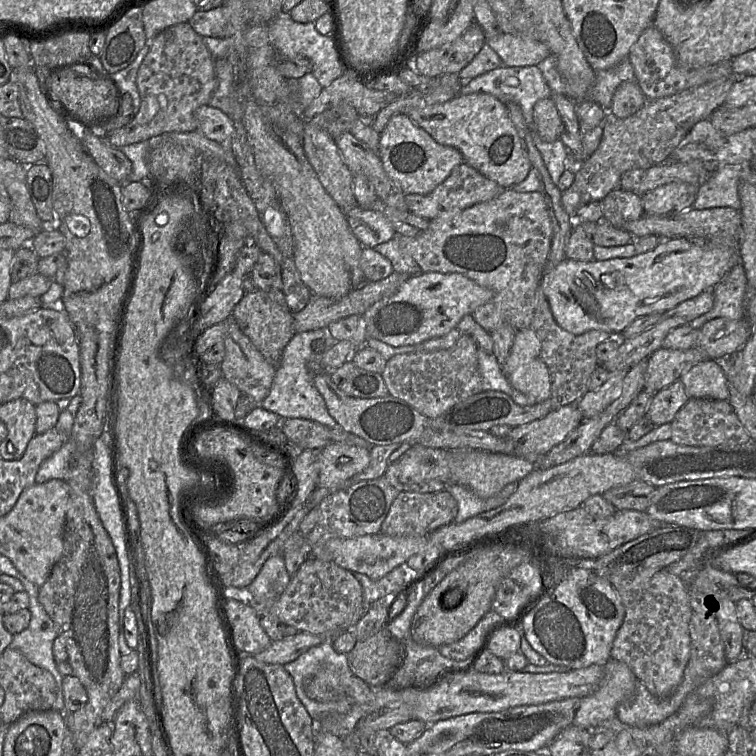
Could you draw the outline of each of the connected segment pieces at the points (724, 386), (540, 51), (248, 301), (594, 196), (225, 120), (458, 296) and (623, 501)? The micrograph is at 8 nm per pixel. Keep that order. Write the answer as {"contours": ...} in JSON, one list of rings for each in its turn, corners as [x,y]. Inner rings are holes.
{"contours":[[[[704,360],[683,373],[679,380],[690,398],[728,400],[730,397],[727,374],[719,360]]],[[[500,32],[486,39],[486,43],[500,56],[503,64],[509,67],[537,65],[551,55],[549,47],[537,40]]],[[[258,290],[244,295],[233,309],[232,317],[243,334],[251,340],[264,358],[277,369],[281,364],[284,348],[296,334],[292,314],[273,300],[269,292]]],[[[736,76],[719,79],[671,96],[647,100],[640,110],[627,118],[607,113],[598,148],[575,174],[573,184],[562,191],[561,203],[571,220],[575,219],[580,207],[602,201],[609,192],[618,188],[626,171],[635,168],[646,170],[665,162],[697,122],[708,119],[715,109],[723,105],[736,80]]],[[[202,105],[195,110],[198,131],[208,139],[220,144],[231,143],[235,134],[234,121],[224,112],[209,105]]],[[[459,273],[413,275],[393,296],[376,302],[362,315],[367,340],[375,338],[399,347],[445,336],[465,315],[471,315],[478,307],[490,302],[493,296],[492,290]]],[[[635,480],[627,485],[605,491],[602,496],[617,510],[646,511],[656,487]]]]}

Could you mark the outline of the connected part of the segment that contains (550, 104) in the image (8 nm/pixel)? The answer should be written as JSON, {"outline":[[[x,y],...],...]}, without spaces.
{"outline":[[[551,97],[540,99],[535,103],[533,122],[535,130],[542,140],[554,142],[560,139],[563,123]]]}

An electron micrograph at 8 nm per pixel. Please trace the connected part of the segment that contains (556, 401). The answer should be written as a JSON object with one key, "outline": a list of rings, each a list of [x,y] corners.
{"outline":[[[540,286],[537,288],[536,307],[530,328],[540,339],[541,358],[550,372],[551,400],[554,409],[577,403],[589,391],[590,378],[599,365],[596,348],[608,340],[611,334],[603,330],[590,330],[581,335],[574,335],[561,328],[555,321]]]}

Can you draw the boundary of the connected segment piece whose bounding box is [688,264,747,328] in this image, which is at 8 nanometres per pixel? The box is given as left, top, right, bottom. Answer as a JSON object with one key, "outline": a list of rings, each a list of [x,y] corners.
{"outline":[[[743,264],[736,265],[712,290],[714,294],[713,308],[690,321],[688,323],[690,326],[700,328],[704,323],[719,317],[731,320],[746,317],[746,274]]]}

